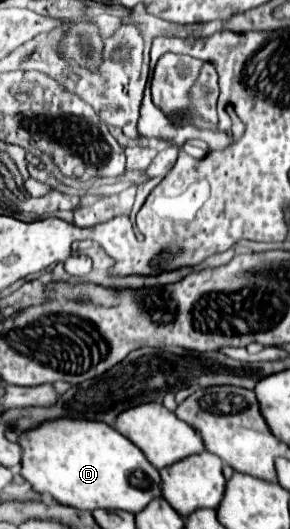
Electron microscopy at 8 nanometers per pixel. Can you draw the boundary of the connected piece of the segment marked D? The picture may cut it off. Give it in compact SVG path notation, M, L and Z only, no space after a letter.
M56 419L56 423L44 423L36 431L20 435L24 447L22 477L32 483L38 493L50 493L56 501L76 507L80 511L96 509L122 509L128 513L142 511L152 499L162 497L162 481L158 469L146 459L146 455L114 427L104 423L84 423L80 419Z

